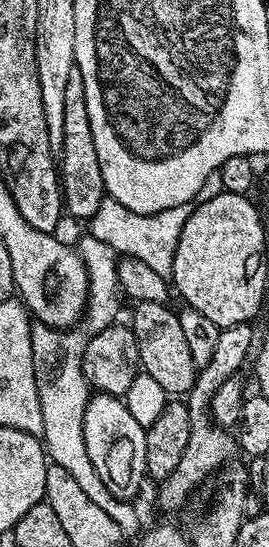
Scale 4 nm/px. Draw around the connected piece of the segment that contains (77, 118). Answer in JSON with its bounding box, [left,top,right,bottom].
[57,67,105,221]

